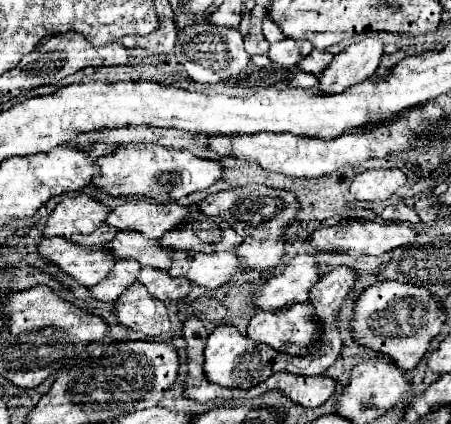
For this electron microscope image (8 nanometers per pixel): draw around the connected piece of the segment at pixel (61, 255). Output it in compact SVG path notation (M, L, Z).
M46 237L40 243L38 253L48 261L60 265L76 281L86 287L94 287L108 277L108 271L116 265L116 259L100 247L80 247L80 243L68 243L68 239Z

